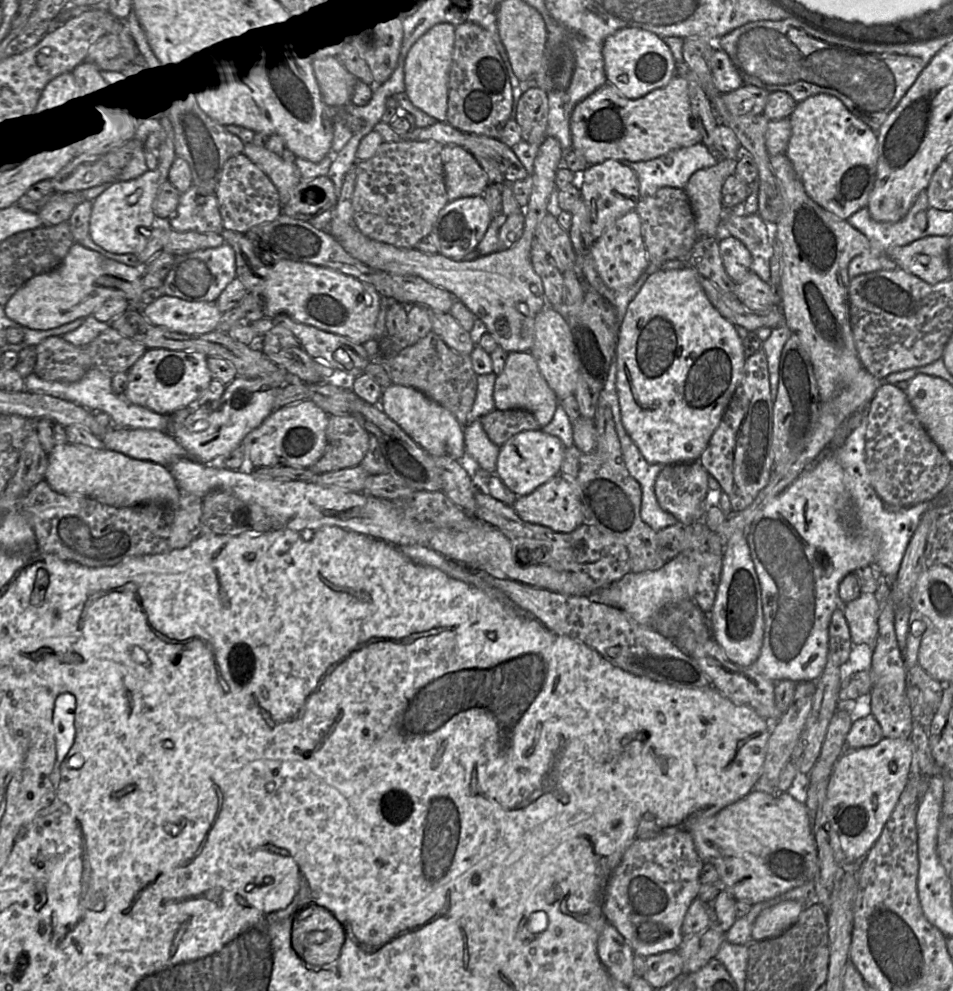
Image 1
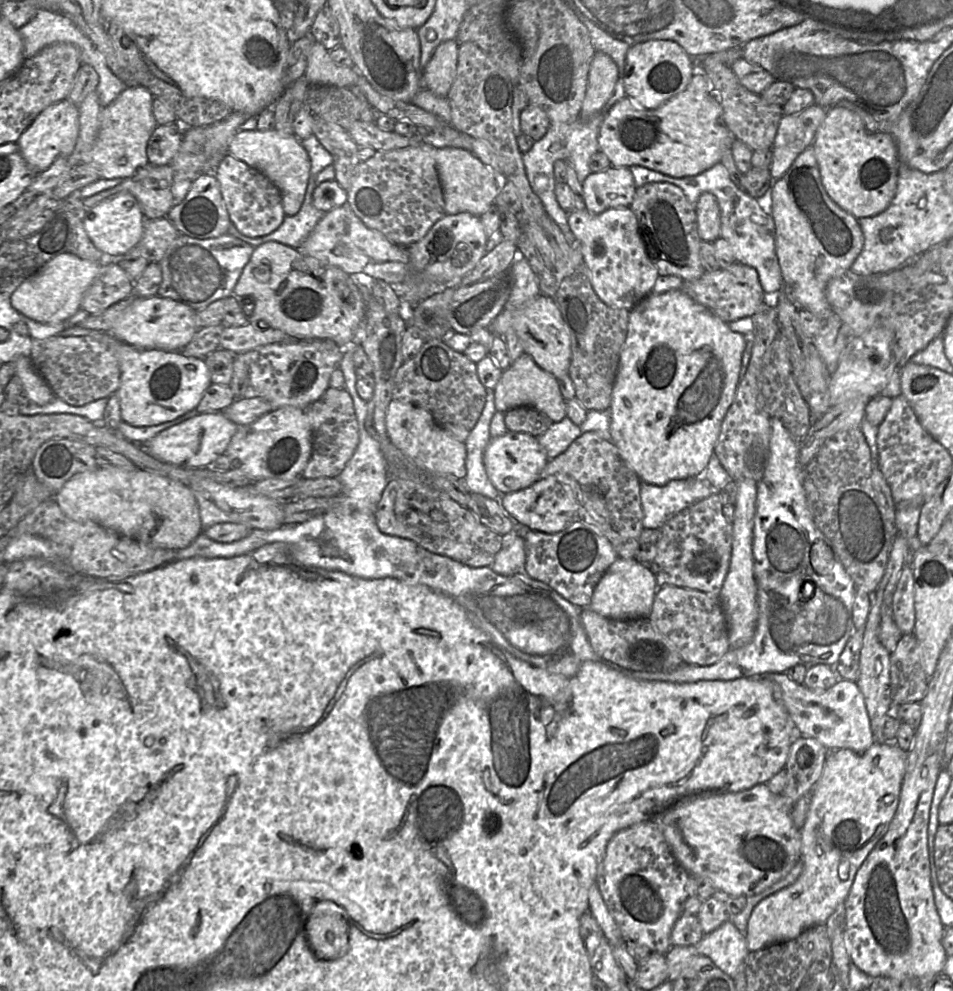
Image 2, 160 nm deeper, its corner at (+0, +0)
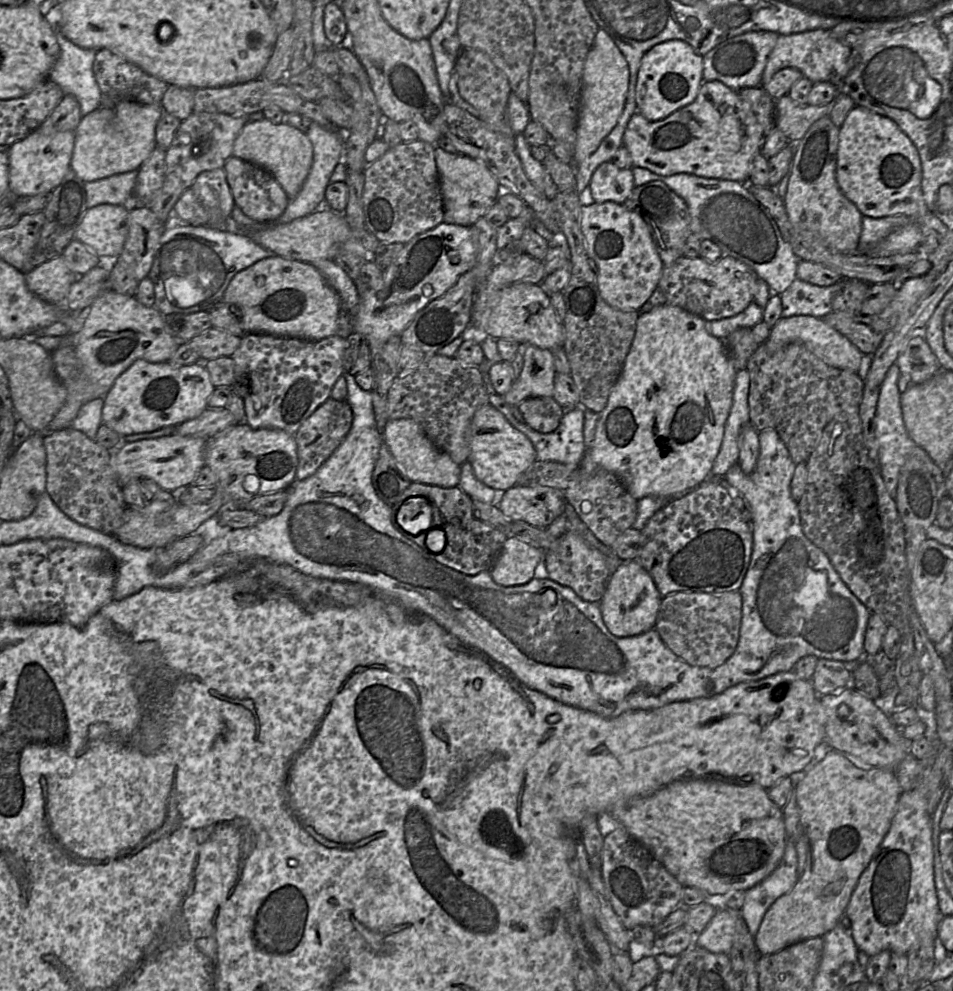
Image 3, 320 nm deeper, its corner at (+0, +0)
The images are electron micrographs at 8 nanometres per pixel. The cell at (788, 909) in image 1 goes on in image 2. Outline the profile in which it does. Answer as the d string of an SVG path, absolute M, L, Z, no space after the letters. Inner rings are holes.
M874 743L864 752L854 752L853 750L842 748L828 753L822 774L811 791L811 803L806 816L806 821L801 831L801 860L803 863L803 871L798 879L790 886L770 895L769 897L760 901L753 909L745 932L747 940L747 947L749 951L757 951L763 949L773 943L784 942L791 940L801 934L809 927L825 924L828 917L835 911L840 903L846 901L854 882L857 871L868 857L869 853L873 850L876 844L883 838L889 829L890 823L895 815L898 807L901 785L906 771L908 752L898 746L897 743Z

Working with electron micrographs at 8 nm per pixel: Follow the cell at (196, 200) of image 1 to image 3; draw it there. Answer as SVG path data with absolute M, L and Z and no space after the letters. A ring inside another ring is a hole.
M223 167L200 173L190 188L212 218L231 215L235 204Z

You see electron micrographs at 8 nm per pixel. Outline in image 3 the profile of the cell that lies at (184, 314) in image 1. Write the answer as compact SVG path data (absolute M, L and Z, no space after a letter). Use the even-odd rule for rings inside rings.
M106 289L102 291L98 297L93 301L89 309L85 312L83 323L80 331L76 334L71 335L72 344L63 344L63 345L72 345L75 348L76 354L81 361L82 367L80 369L80 374L77 379L73 379L72 381L67 381L66 383L66 398L64 405L61 407L61 409L58 411L58 413L55 415L55 417L52 419L52 421L49 424L49 429L51 431L58 431L62 430L64 428L68 428L71 424L71 422L76 418L80 408L87 402L92 401L97 398L103 398L108 391L111 389L113 383L117 379L117 377L123 373L134 361L138 359L143 359L151 363L160 363L160 362L167 362L170 357L173 355L175 350L180 345L180 342L178 342L168 331L168 326L166 325L163 315L155 308L155 307L147 307L141 304L135 296L128 296L124 294L119 294L118 292L114 291L113 289Z

